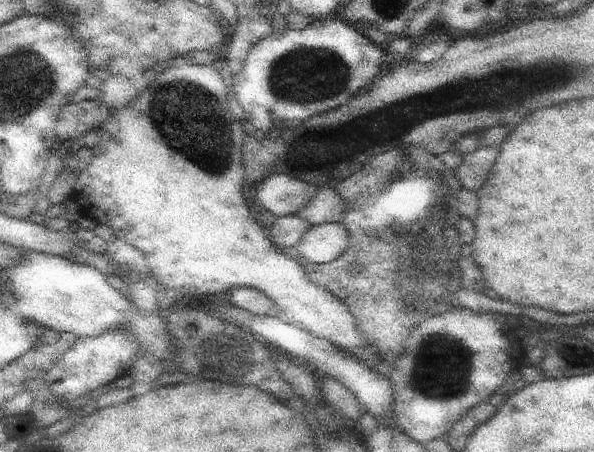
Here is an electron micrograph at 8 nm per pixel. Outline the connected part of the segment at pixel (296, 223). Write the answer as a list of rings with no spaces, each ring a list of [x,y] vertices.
[[[283,215],[276,217],[265,228],[271,239],[281,246],[297,248],[298,244],[303,240],[305,233],[313,225],[309,219],[301,215]]]

